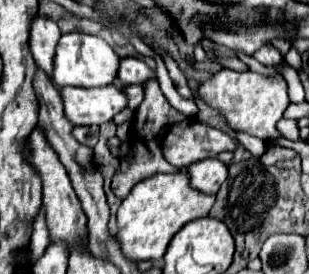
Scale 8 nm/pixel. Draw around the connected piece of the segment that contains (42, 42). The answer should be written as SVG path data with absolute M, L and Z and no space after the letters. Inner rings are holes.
M38 16L32 24L30 32L30 50L34 54L34 60L38 68L42 68L46 74L50 74L50 68L54 68L54 46L60 40L58 24Z

